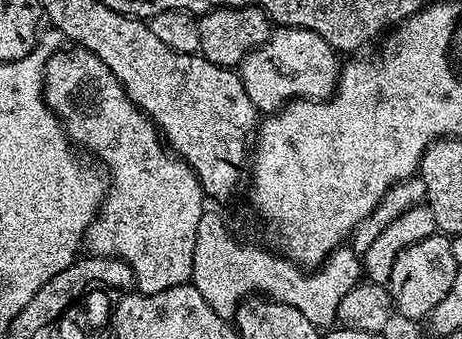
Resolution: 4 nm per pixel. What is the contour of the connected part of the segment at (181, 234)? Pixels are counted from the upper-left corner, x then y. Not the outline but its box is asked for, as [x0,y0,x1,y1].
[45,46,207,295]

